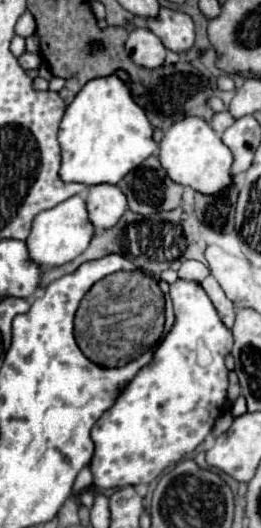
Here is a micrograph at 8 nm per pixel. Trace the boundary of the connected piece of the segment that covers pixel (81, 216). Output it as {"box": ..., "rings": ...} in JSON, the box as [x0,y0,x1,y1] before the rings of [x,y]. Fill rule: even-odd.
{"box":[26,194,94,268],"rings":[[[76,194],[76,196],[60,202],[58,206],[38,214],[34,218],[32,232],[26,240],[26,244],[28,244],[28,252],[34,262],[38,262],[40,266],[52,268],[52,266],[62,266],[62,264],[74,260],[78,254],[82,254],[88,248],[92,236],[94,236],[94,226],[90,224],[86,202],[82,196]]]}

